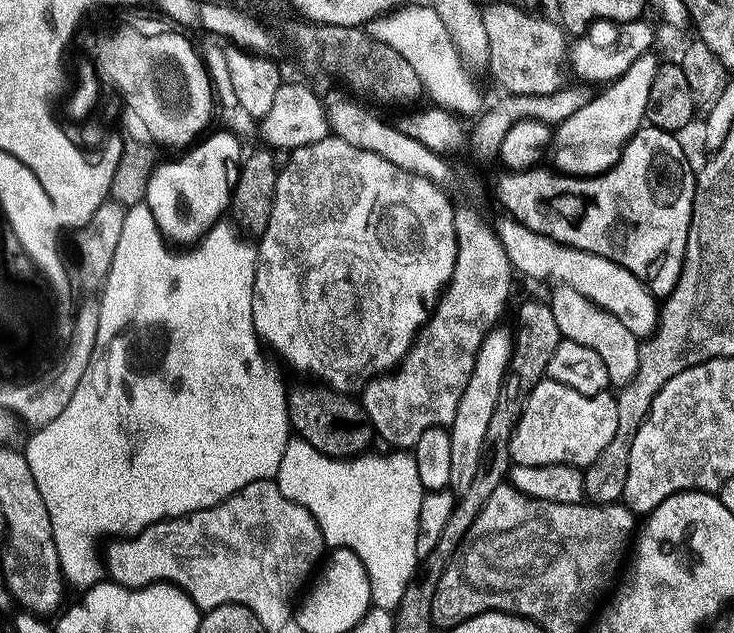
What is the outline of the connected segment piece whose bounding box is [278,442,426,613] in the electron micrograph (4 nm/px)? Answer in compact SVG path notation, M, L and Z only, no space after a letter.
M292 442L286 451L280 463L280 475L278 483L282 494L286 494L286 498L290 498L290 502L300 504L307 512L318 522L318 526L324 535L325 545L329 549L335 550L339 548L348 548L362 560L362 564L369 574L369 580L372 583L372 603L377 608L395 613L396 607L402 602L402 594L406 594L406 586L410 586L410 582L416 576L416 569L421 563L417 553L417 541L419 532L419 512L422 510L422 504L426 495L422 486L422 478L418 478L418 462L415 455L409 454L404 450L396 450L391 453L393 456L372 456L373 454L364 454L359 458L333 458L323 456L314 446L303 442Z

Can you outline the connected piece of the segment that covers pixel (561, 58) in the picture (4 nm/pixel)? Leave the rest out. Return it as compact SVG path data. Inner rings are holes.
M492 4L484 8L486 34L490 38L487 71L492 72L507 95L545 96L566 87L564 68L566 72L570 40L563 27L552 20L543 20L516 4Z

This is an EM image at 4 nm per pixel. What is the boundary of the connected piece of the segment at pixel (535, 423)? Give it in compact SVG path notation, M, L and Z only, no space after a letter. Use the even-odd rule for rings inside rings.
M545 379L528 397L520 425L512 436L512 459L526 468L569 464L587 469L614 442L618 434L616 396L583 396L553 380Z

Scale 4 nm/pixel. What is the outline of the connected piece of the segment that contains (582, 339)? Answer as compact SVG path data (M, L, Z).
M560 286L550 299L550 307L554 314L554 322L558 322L558 330L565 340L578 342L578 346L586 346L586 350L594 350L602 362L606 362L613 385L622 389L638 374L640 365L641 341L618 318L611 316L605 308L600 307L595 299L578 291L575 286Z

